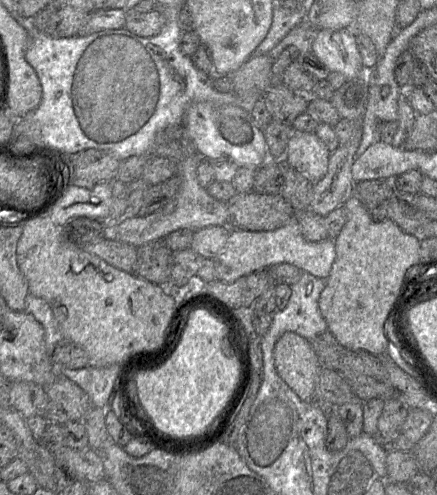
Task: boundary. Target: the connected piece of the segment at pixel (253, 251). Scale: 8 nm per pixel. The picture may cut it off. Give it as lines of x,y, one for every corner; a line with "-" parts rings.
298,214
282,227
272,231
231,230
225,246
213,259
216,278
224,282
233,282
255,271
287,263
296,266
302,272
308,272
318,278
327,278
336,258
334,239
310,242
301,232

